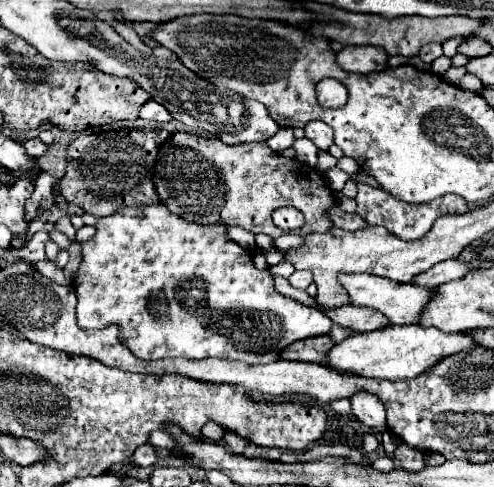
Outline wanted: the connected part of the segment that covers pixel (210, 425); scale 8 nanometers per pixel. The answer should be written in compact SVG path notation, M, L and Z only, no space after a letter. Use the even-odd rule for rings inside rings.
M213 420L207 422L207 424L203 426L203 430L201 430L201 434L203 434L207 440L213 440L213 442L221 440L221 438L223 438L223 432L225 432L225 430L223 430L219 424L215 424Z

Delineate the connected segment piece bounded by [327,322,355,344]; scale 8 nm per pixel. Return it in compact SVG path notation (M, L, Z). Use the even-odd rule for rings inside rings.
M333 322L333 326L331 326L331 332L327 334L335 344L339 344L339 342L343 342L345 338L349 338L349 336L353 336L355 332L351 330L351 328L345 328L345 326L341 326L341 324L335 324Z

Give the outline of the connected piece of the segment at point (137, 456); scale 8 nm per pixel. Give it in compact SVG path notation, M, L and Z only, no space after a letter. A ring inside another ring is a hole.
M145 444L145 446L141 446L141 448L137 448L137 450L133 452L131 460L133 460L137 466L141 466L141 468L153 466L153 464L157 462L157 458L155 458L155 448L153 448L151 444Z

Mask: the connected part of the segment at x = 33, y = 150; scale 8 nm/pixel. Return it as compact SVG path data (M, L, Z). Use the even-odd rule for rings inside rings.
M29 138L29 140L25 140L23 142L23 146L25 146L25 150L29 152L29 154L33 154L33 156L43 156L47 150L49 150L49 146L47 144L43 144L39 138Z

